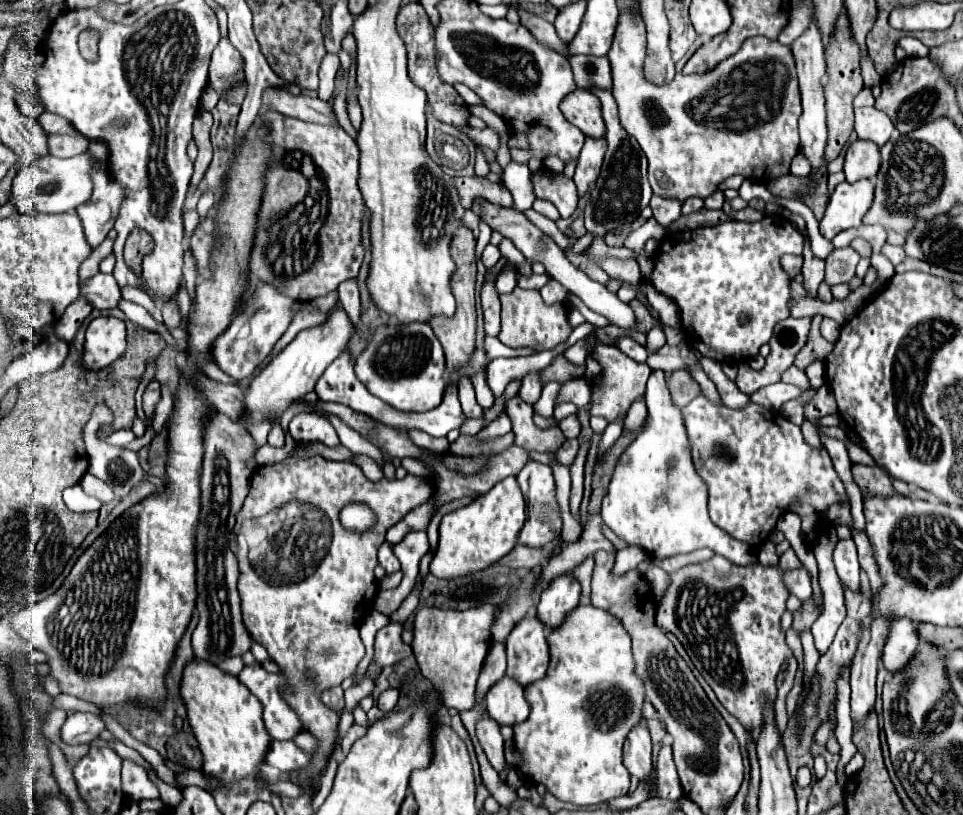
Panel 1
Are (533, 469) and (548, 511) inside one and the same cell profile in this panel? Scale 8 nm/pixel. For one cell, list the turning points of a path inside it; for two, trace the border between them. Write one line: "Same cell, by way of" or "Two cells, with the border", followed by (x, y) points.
Same cell, by way of (543, 509)

